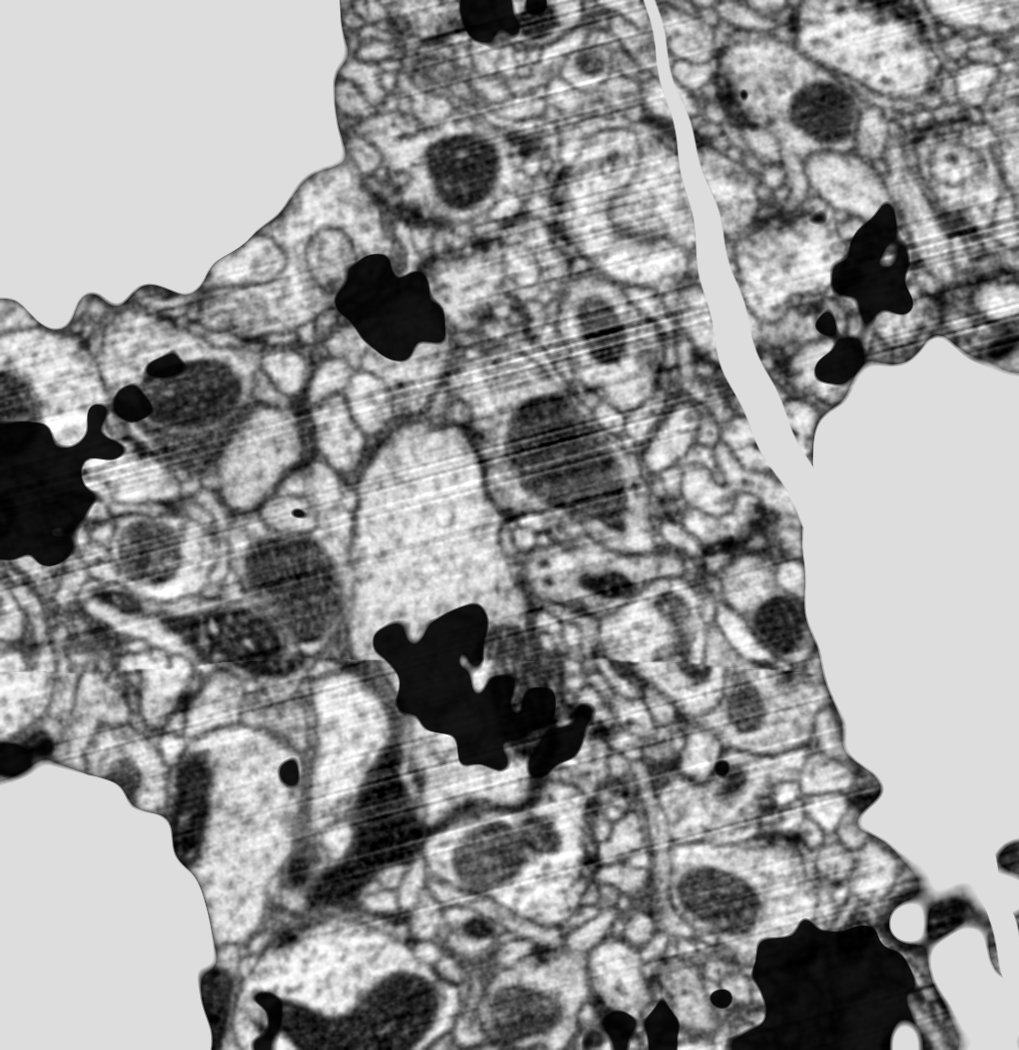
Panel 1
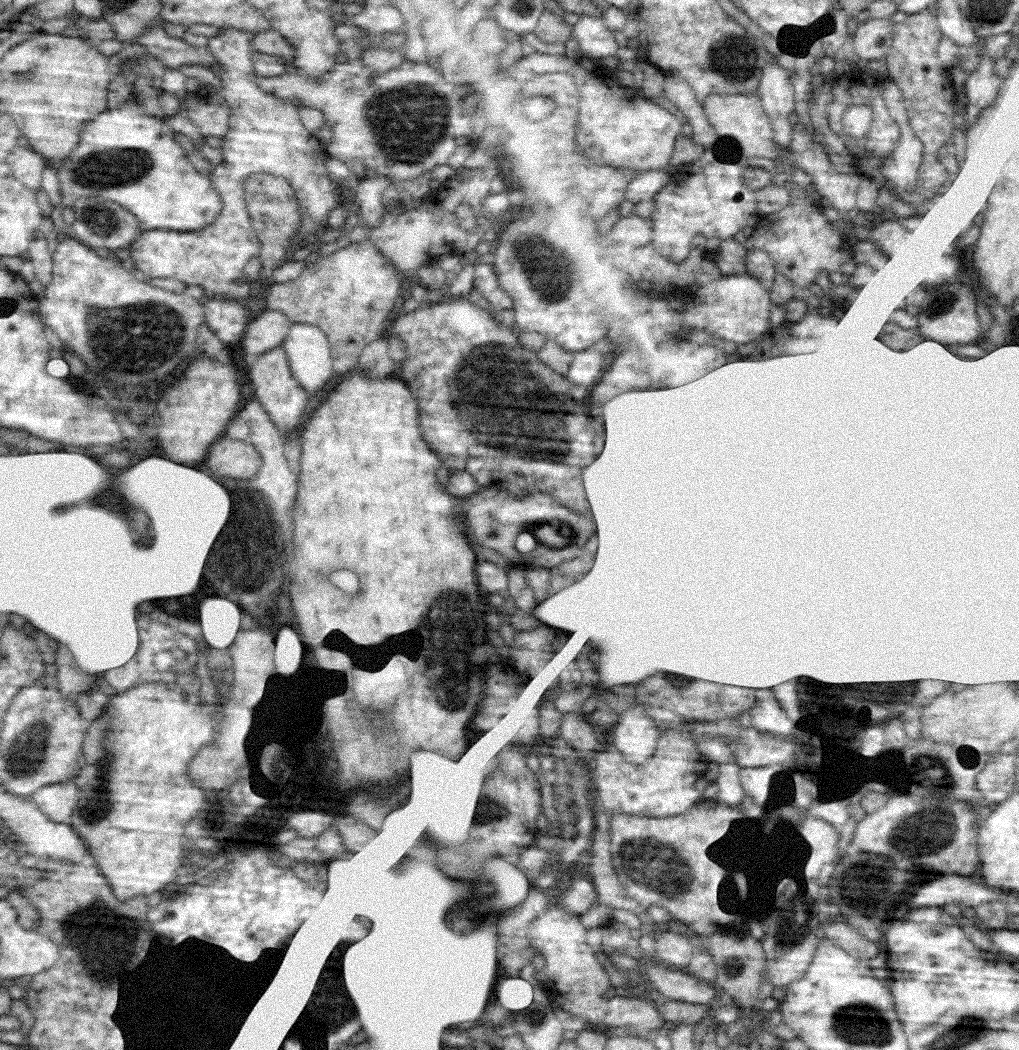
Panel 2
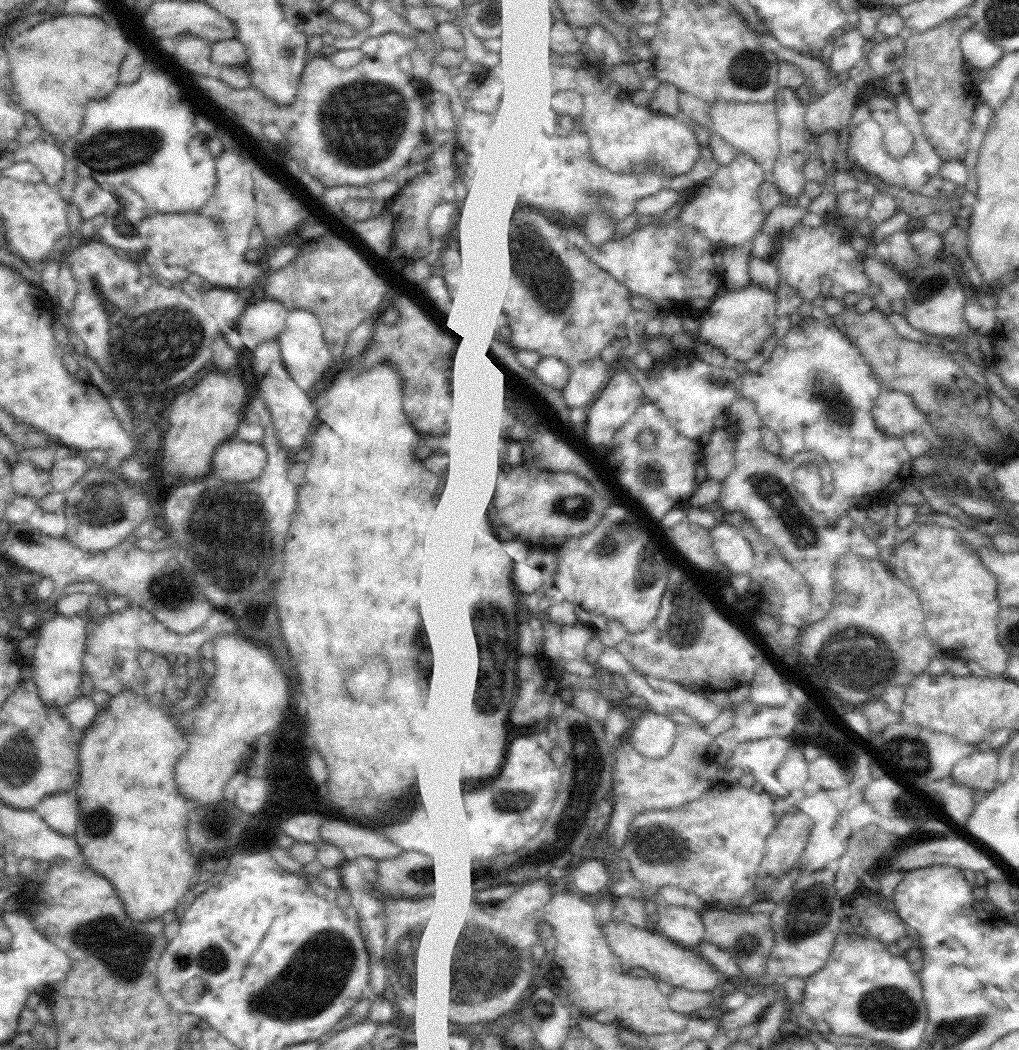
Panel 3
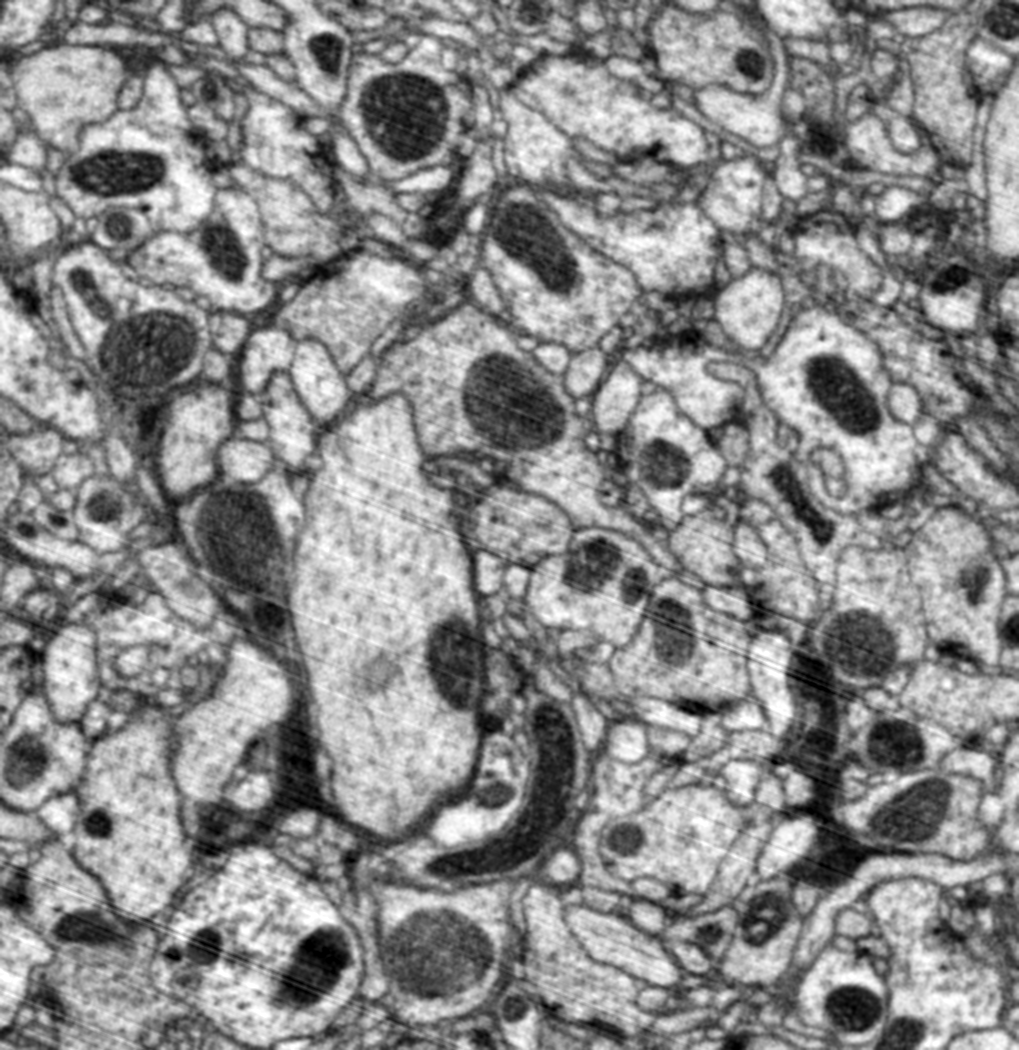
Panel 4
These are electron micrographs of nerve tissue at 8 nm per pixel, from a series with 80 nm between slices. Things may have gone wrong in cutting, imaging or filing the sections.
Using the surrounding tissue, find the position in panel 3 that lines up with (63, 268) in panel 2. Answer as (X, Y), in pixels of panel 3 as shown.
(87, 276)

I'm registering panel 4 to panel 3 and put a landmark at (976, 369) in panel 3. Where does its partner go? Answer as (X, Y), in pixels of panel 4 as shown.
(988, 370)

